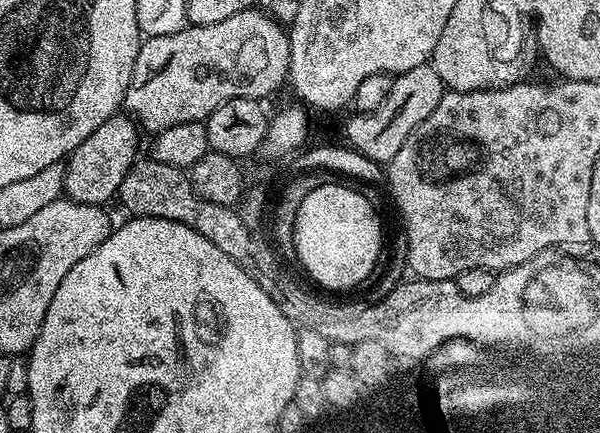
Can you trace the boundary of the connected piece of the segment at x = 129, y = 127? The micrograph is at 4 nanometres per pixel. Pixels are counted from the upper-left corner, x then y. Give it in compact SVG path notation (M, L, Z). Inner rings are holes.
M117 114L102 122L66 157L64 169L66 182L64 183L64 196L74 202L83 204L107 205L107 200L117 195L122 186L122 178L130 170L130 166L138 159L136 151L140 148L141 129L135 119L127 114Z

